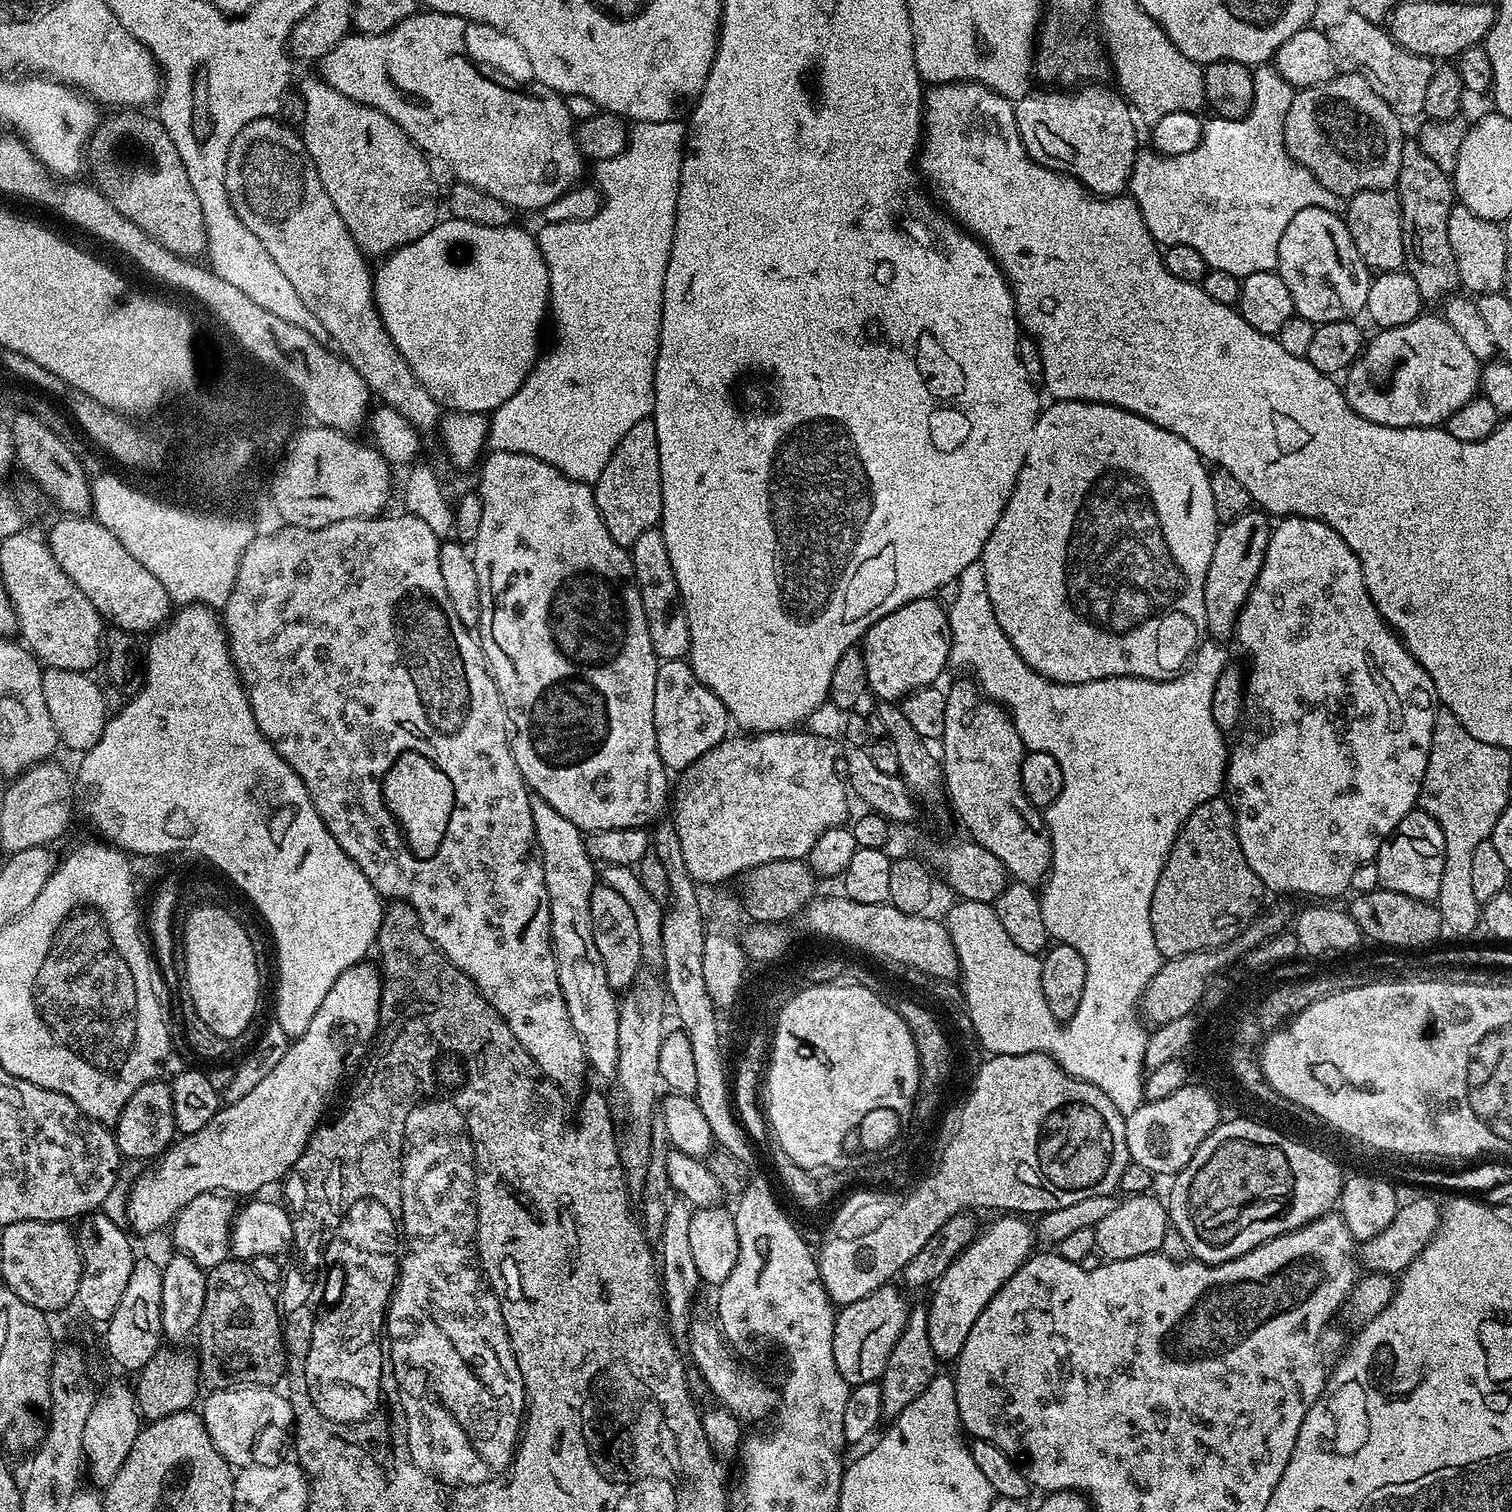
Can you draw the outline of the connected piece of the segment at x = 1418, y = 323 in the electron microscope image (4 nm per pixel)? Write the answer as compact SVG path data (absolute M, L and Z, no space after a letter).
M1421 314L1417 320L1406 326L1377 331L1377 336L1367 341L1356 363L1347 369L1343 377L1345 380L1342 380L1344 397L1362 418L1378 422L1378 426L1434 428L1447 422L1454 410L1462 410L1466 402L1476 399L1480 392L1481 361L1470 354L1470 349L1462 343L1458 334L1454 334L1450 322L1446 322L1443 315L1428 315Z

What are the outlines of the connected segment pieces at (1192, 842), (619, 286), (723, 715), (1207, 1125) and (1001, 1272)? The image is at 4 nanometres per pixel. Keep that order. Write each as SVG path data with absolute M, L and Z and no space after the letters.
M1219 795L1213 800L1202 802L1202 806L1198 806L1198 810L1194 810L1180 828L1158 878L1158 886L1154 886L1150 922L1154 930L1154 942L1161 957L1185 956L1191 952L1203 952L1227 944L1256 919L1262 908L1260 899L1263 896L1266 896L1265 886L1258 874L1250 870L1246 854L1242 854L1242 846L1236 833L1236 816L1232 813L1227 799Z
M683 119L667 120L666 122L636 122L631 125L628 133L628 148L622 154L614 154L614 158L606 158L595 165L596 180L602 203L600 212L589 220L574 222L558 222L544 224L541 232L535 233L536 245L542 250L544 261L548 267L548 302L550 305L550 324L556 329L552 332L552 345L543 349L535 366L530 370L526 382L502 406L491 413L488 426L487 447L494 452L517 452L538 458L550 466L557 468L561 474L571 480L583 484L595 485L602 470L606 470L606 462L610 462L610 454L626 438L635 424L649 419L654 406L654 370L660 345L660 327L662 326L662 302L664 301L664 283L666 282L666 266L670 262L670 250L676 225L676 199L680 189L680 167L684 161L684 142L686 124Z
M687 659L666 660L656 665L654 682L654 734L665 768L687 770L702 754L718 746L729 735L730 717L722 698L698 678Z
M1189 1082L1174 1090L1167 1098L1145 1100L1126 1117L1126 1146L1128 1159L1138 1166L1146 1166L1157 1177L1171 1178L1183 1170L1186 1162L1194 1158L1194 1150L1222 1123L1220 1104L1204 1088Z
M1000 1214L993 1224L979 1229L972 1244L950 1262L946 1274L936 1281L931 1289L932 1302L927 1303L928 1333L930 1346L941 1361L955 1361L962 1346L966 1346L966 1338L974 1322L978 1322L978 1314L998 1294L998 1290L1014 1275L1033 1255L1038 1244L1038 1237L1031 1223L1027 1224L1020 1214Z

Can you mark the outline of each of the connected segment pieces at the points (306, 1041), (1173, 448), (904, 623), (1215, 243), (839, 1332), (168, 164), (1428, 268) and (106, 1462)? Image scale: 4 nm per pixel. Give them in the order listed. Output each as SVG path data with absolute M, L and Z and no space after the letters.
M361 962L350 966L330 986L326 998L310 1021L310 1026L300 1037L293 1039L288 1045L288 1052L282 1054L282 1062L274 1066L246 1094L241 1100L234 1100L225 1103L198 1130L189 1136L181 1135L173 1143L172 1147L155 1161L156 1169L140 1176L129 1187L128 1190L128 1211L126 1213L127 1223L132 1223L133 1233L141 1232L148 1236L159 1228L167 1229L175 1220L177 1214L184 1209L186 1202L192 1198L198 1198L198 1194L207 1192L218 1192L231 1194L233 1197L251 1197L259 1188L280 1180L289 1171L295 1169L300 1156L306 1150L308 1140L321 1123L320 1115L324 1112L324 1103L328 1095L340 1084L344 1076L344 1063L361 1055L362 1049L371 1043L377 1032L380 1018L380 981L382 979L375 963Z
M1058 400L1049 403L1049 405L1049 408L1047 405L1041 411L1040 417L1036 420L1034 438L1030 438L1030 450L1026 450L1026 462L1018 474L1016 485L1010 494L1010 502L1006 502L1006 510L1002 510L1002 518L998 518L998 526L994 526L994 534L990 534L990 538L986 538L984 552L978 561L984 568L984 581L986 582L986 590L990 594L990 606L994 606L994 618L998 618L998 626L1002 626L1006 638L1010 638L1014 650L1018 650L1020 657L1038 674L1042 674L1059 684L1085 684L1111 676L1137 676L1147 680L1171 680L1173 676L1183 672L1188 661L1192 659L1201 643L1202 629L1204 628L1206 570L1210 570L1210 558L1214 554L1218 531L1218 521L1214 510L1214 494L1210 494L1210 472L1206 467L1206 461L1200 457L1198 450L1194 450L1194 446L1190 446L1190 442L1186 442L1186 438L1178 438L1178 434L1170 434L1170 430L1162 430L1162 426L1154 426L1154 422L1150 422L1133 412L1127 412L1109 404L1090 404L1087 400Z
M923 596L886 614L886 618L870 626L862 641L871 695L877 701L899 702L914 690L935 685L944 668L949 667L948 651L951 645L948 614L939 599Z
M1260 66L1253 71L1254 102L1248 115L1240 120L1211 117L1204 125L1204 136L1200 144L1190 154L1163 156L1155 150L1137 151L1132 167L1132 179L1127 191L1133 202L1142 210L1142 218L1155 238L1157 245L1181 244L1190 246L1202 254L1209 269L1226 270L1226 274L1238 277L1271 272L1277 267L1279 243L1286 226L1300 210L1307 207L1321 207L1337 214L1346 208L1345 197L1334 194L1310 174L1289 154L1284 145L1286 114L1290 114L1290 104L1294 89L1290 82L1278 74L1275 66Z
M885 1286L874 1290L874 1294L866 1294L866 1298L858 1298L858 1302L843 1305L836 1312L832 1343L834 1366L838 1366L838 1374L850 1386L879 1381L886 1370L890 1350L894 1350L894 1342L898 1342L906 1326L909 1307L909 1301L904 1301L896 1286Z
M116 110L113 112L116 112L113 116L108 116L105 120L103 117L97 123L96 131L93 132L92 139L86 145L86 153L88 152L86 168L92 171L91 183L99 188L101 194L112 203L114 210L118 210L118 214L122 214L130 222L134 222L134 226L146 230L146 234L150 234L150 238L154 238L162 246L166 246L166 250L185 258L203 257L208 250L208 235L206 234L206 226L202 222L202 206L198 206L198 194L194 194L194 186L190 186L186 166L182 166L182 158L178 158L178 149L175 148L174 142L170 142L170 134L166 134L166 130L160 125L160 121L155 115L143 116L143 111L140 110Z
M1414 138L1405 139L1399 168L1396 193L1403 216L1404 268L1414 278L1424 300L1432 304L1451 295L1459 285L1457 263L1449 240L1449 216L1454 203L1454 186L1451 177L1427 157L1419 141Z
M120 1380L106 1385L104 1393L97 1395L90 1418L86 1418L86 1430L82 1430L86 1476L97 1484L97 1489L108 1488L110 1482L114 1482L114 1474L122 1470L122 1462L126 1462L126 1454L130 1454L130 1446L134 1446L134 1438L138 1438L141 1427L142 1417L133 1385Z

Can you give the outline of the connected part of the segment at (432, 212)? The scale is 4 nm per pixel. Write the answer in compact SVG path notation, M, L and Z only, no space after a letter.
M312 74L300 84L300 100L304 103L302 139L334 210L342 214L342 222L365 257L383 258L404 244L422 238L441 219L442 208L436 205L436 184L432 181L429 157L386 114L338 94L334 86Z

